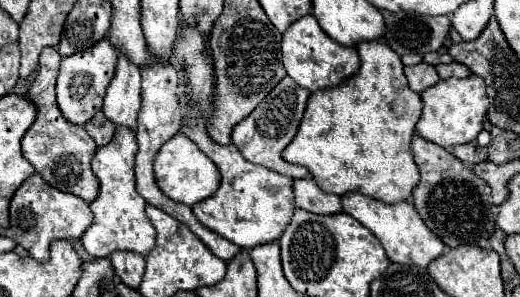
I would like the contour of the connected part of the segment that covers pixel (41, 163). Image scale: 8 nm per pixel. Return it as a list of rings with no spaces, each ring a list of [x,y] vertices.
[[[44,48],[40,54],[40,68],[34,84],[28,90],[28,98],[34,100],[38,106],[38,116],[34,124],[28,128],[22,140],[22,154],[26,160],[32,162],[36,172],[44,178],[46,184],[52,188],[58,188],[62,192],[70,192],[74,196],[80,196],[86,202],[92,202],[98,196],[98,180],[90,168],[92,156],[96,154],[96,142],[88,136],[88,132],[82,126],[70,124],[64,120],[62,112],[58,110],[56,104],[56,76],[58,76],[58,66],[60,66],[60,54],[56,48]]]

